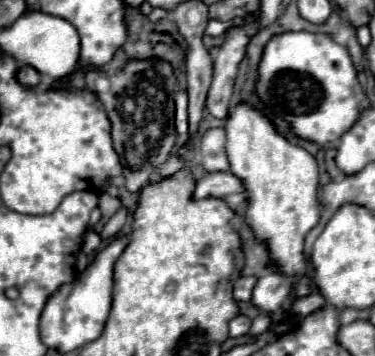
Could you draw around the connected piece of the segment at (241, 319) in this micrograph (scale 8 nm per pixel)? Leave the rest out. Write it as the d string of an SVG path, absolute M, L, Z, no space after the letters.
M237 315L237 317L233 317L231 323L229 323L229 335L231 335L231 337L247 335L249 329L251 329L251 323L253 323L253 321L251 321L249 317L245 317L245 315Z

